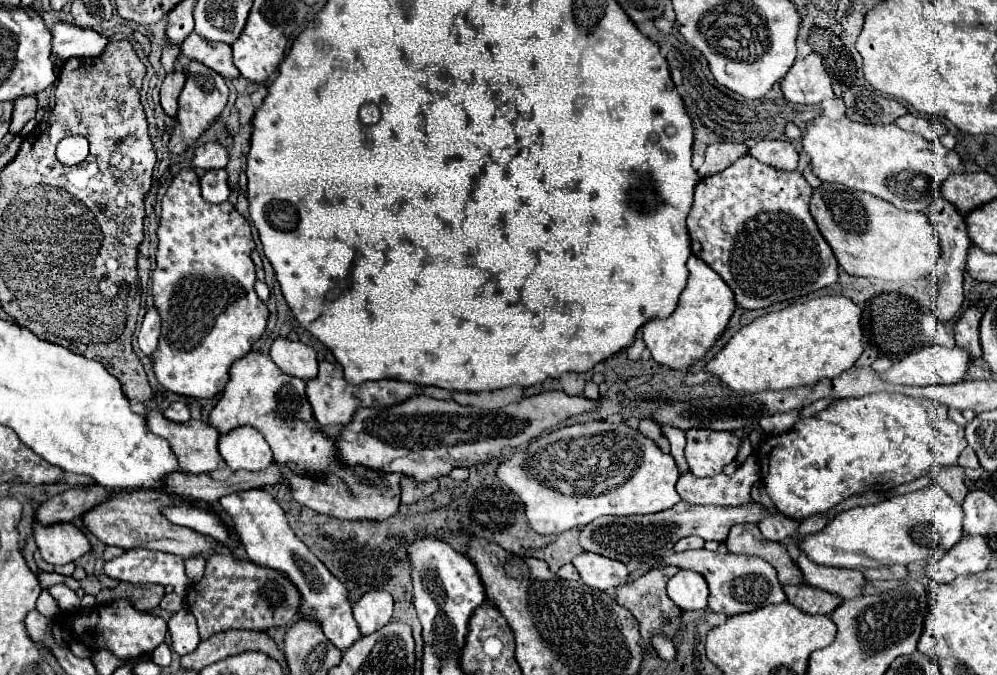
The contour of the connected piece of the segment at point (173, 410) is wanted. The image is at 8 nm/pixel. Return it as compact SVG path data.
M177 401L177 403L171 403L171 405L163 411L163 415L165 415L167 419L171 419L171 421L185 423L185 421L191 417L191 411L189 411L189 407L187 407L185 403Z

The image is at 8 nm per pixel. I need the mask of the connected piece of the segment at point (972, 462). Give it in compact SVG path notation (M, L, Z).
M965 447L963 453L959 455L959 465L961 467L979 467L979 461L977 461L977 455L971 447Z

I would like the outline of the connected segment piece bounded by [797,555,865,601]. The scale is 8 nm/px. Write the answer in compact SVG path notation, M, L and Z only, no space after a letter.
M801 555L797 559L799 569L803 571L803 577L809 585L823 589L827 593L833 593L837 597L841 597L843 601L847 599L855 599L861 595L863 585L865 585L865 577L861 571L853 571L853 569L837 569L837 567L823 567L823 565L815 565L811 563L805 555Z

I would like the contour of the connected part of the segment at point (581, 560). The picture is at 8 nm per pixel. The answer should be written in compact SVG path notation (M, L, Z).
M581 553L571 563L579 571L585 585L601 589L601 591L609 587L617 587L625 583L629 577L629 571L623 563L615 559L607 559L603 555L595 555L595 553Z

